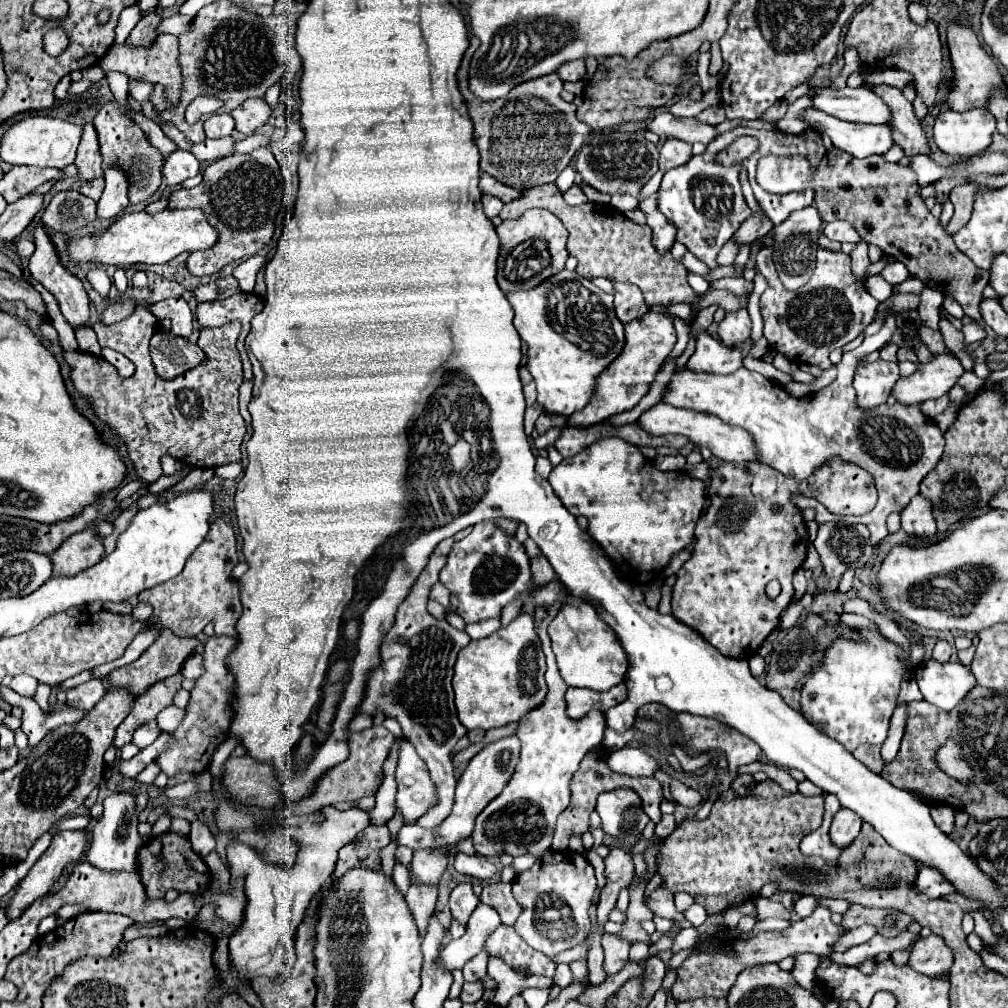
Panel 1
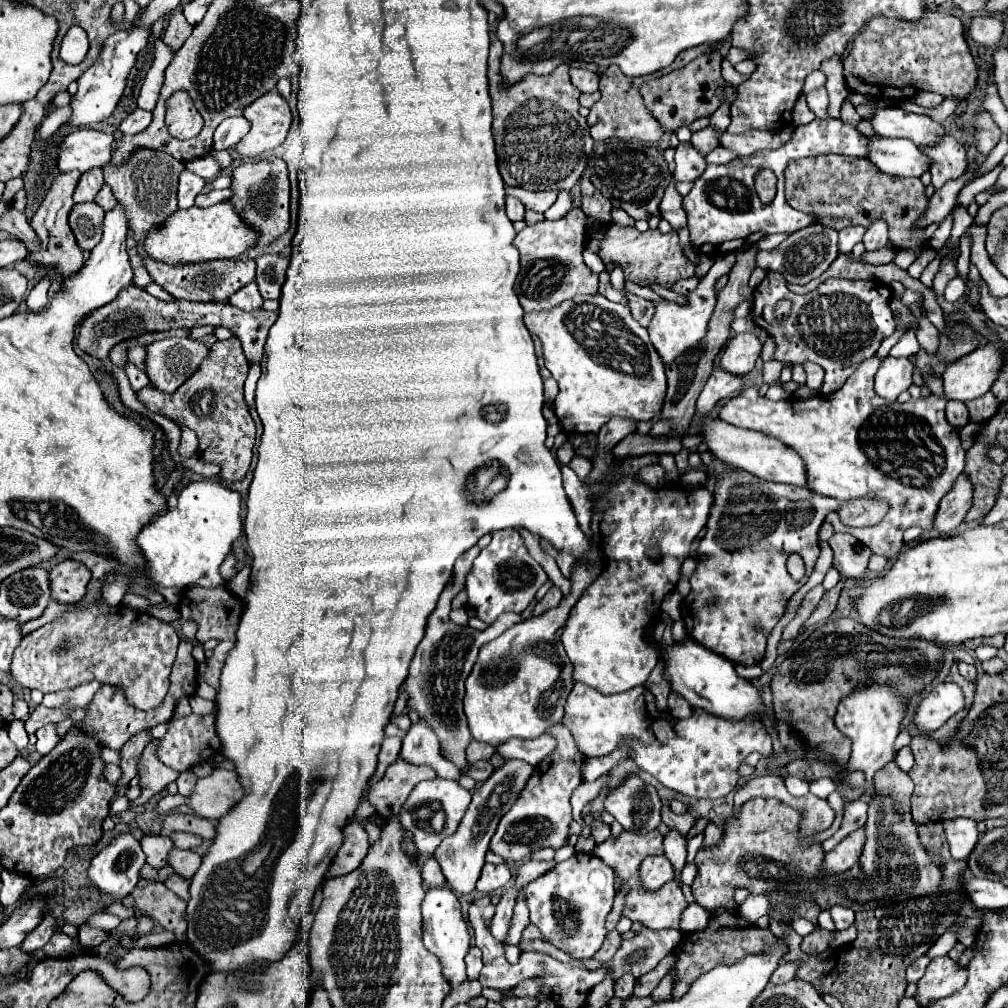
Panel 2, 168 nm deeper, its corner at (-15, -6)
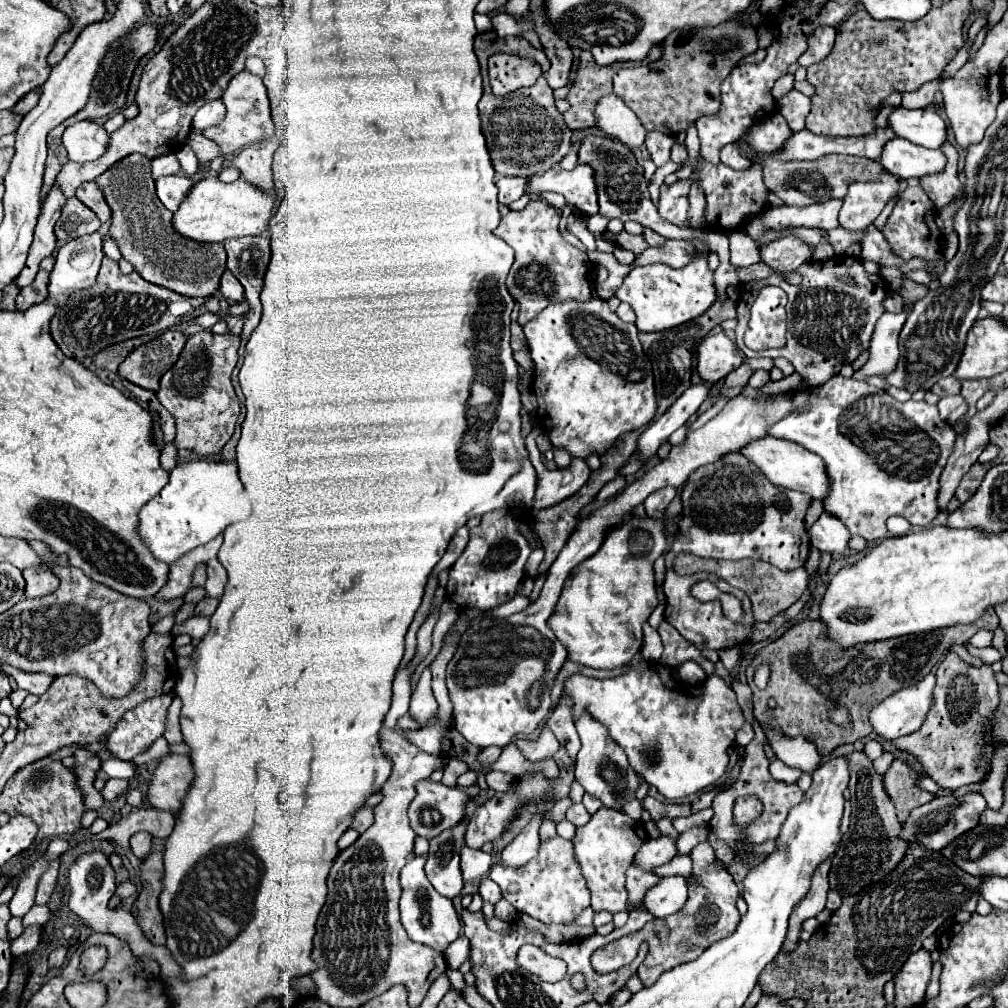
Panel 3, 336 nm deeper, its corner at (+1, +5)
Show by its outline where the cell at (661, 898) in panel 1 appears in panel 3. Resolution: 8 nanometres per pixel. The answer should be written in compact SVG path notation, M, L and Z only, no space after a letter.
M600 808L586 826L576 830L572 838L576 860L582 866L582 874L588 880L588 888L592 892L592 910L608 910L608 912L626 912L628 910L628 890L626 890L626 870L630 868L633 857L642 844L646 842L648 834L642 822L632 820L624 812L616 812L610 808Z

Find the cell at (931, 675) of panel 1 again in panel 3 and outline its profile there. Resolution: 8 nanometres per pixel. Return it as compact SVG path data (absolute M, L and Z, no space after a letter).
M928 674L920 684L898 690L888 696L876 710L870 712L874 732L882 740L894 740L916 732L934 702L934 674Z

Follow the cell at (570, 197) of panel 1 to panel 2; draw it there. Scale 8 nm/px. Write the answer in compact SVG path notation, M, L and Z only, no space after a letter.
M572 209L558 221L544 219L532 227L524 227L512 241L512 245L520 251L520 275L516 279L516 295L526 313L550 311L558 307L562 301L572 299L574 295L594 295L598 291L598 275L592 273L582 261L582 249L586 241L586 231L584 231L582 221L584 221L584 213L580 209Z

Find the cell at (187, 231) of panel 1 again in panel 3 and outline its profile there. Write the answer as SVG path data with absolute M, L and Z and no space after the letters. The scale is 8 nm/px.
M204 178L192 186L188 198L180 204L172 218L172 226L184 238L198 242L224 242L238 236L258 236L268 226L274 198L274 190L262 192L244 180L224 184L218 178Z

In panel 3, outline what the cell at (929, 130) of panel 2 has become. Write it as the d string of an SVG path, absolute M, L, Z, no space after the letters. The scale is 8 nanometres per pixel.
M896 106L892 108L892 112L888 114L888 128L892 128L892 132L900 138L908 138L914 144L926 146L926 148L940 148L940 144L946 140L946 124L944 120L934 112L934 110L908 110L904 106Z

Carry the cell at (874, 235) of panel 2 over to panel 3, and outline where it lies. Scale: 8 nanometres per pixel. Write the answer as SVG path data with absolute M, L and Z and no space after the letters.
M884 174L878 182L852 182L840 210L840 226L850 230L860 230L870 226L878 218L886 202L896 196L896 192L898 192L898 178L892 174Z

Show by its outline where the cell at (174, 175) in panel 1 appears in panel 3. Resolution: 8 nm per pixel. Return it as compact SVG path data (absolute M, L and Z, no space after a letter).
M160 176L156 180L156 194L160 198L160 202L170 210L176 212L182 198L188 194L188 190L192 188L192 180L188 176Z

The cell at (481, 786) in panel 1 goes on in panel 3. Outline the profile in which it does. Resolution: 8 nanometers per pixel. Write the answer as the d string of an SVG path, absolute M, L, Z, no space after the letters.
M476 798L468 800L464 822L454 826L452 830L440 832L436 838L430 838L430 852L426 862L426 876L430 884L446 898L454 898L460 894L464 880L460 874L460 850L464 848L464 830L468 818L476 812L480 804Z

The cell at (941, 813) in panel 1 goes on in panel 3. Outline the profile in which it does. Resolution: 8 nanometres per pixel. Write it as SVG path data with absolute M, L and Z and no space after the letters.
M966 794L966 796L938 796L934 798L932 802L912 810L912 814L908 816L908 820L902 824L902 832L900 832L900 838L904 838L906 842L912 842L912 836L928 846L930 850L942 850L946 848L954 838L958 838L960 834L972 830L974 826L978 826L978 818L982 814L982 810L986 808L986 802L984 802L984 796L982 794Z

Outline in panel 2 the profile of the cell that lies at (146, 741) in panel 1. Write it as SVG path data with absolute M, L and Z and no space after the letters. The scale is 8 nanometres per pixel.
M156 741L148 743L142 751L142 757L140 757L140 763L136 767L138 771L138 777L140 777L140 797L130 801L130 807L138 807L138 805L144 805L148 803L152 797L160 795L168 783L176 781L178 779L178 771L174 769L168 769L166 765L162 765L160 761L156 761L156 755L152 753L152 749L156 749Z

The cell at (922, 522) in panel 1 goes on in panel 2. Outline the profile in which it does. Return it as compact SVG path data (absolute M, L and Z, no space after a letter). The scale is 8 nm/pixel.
M962 473L956 479L950 493L940 501L940 509L936 513L934 529L952 531L964 521L968 509L972 507L972 489L974 489L972 481Z

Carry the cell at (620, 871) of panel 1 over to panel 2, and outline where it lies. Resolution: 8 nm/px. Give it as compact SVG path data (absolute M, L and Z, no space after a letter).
M664 855L646 857L642 861L642 867L640 867L640 879L642 879L644 887L660 889L664 883L674 879L674 867Z

